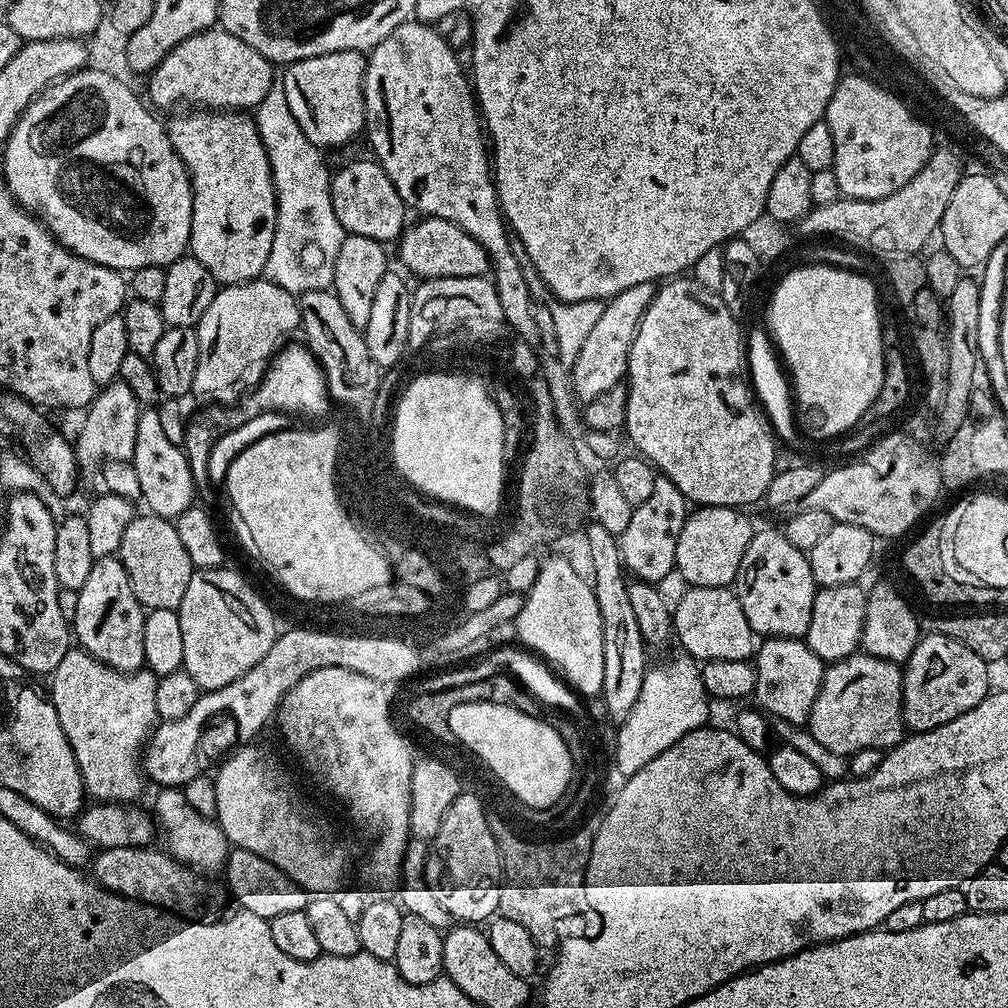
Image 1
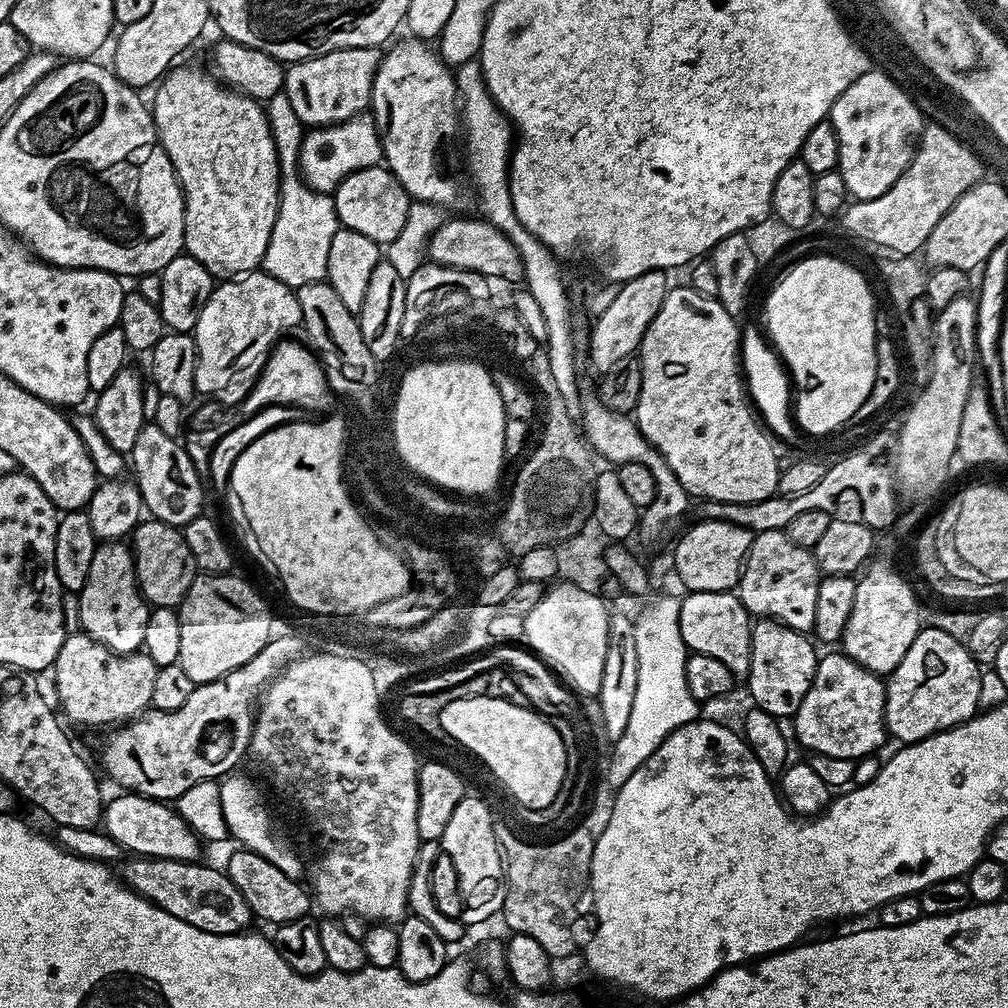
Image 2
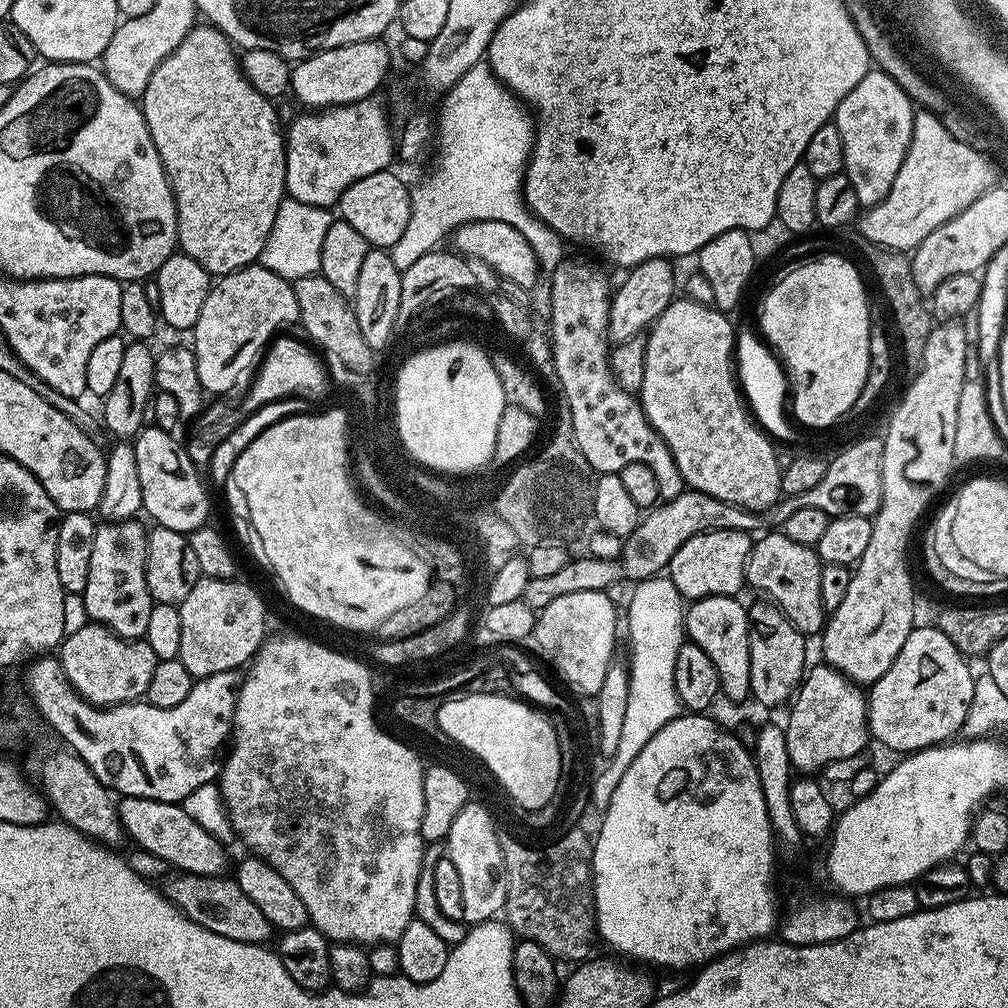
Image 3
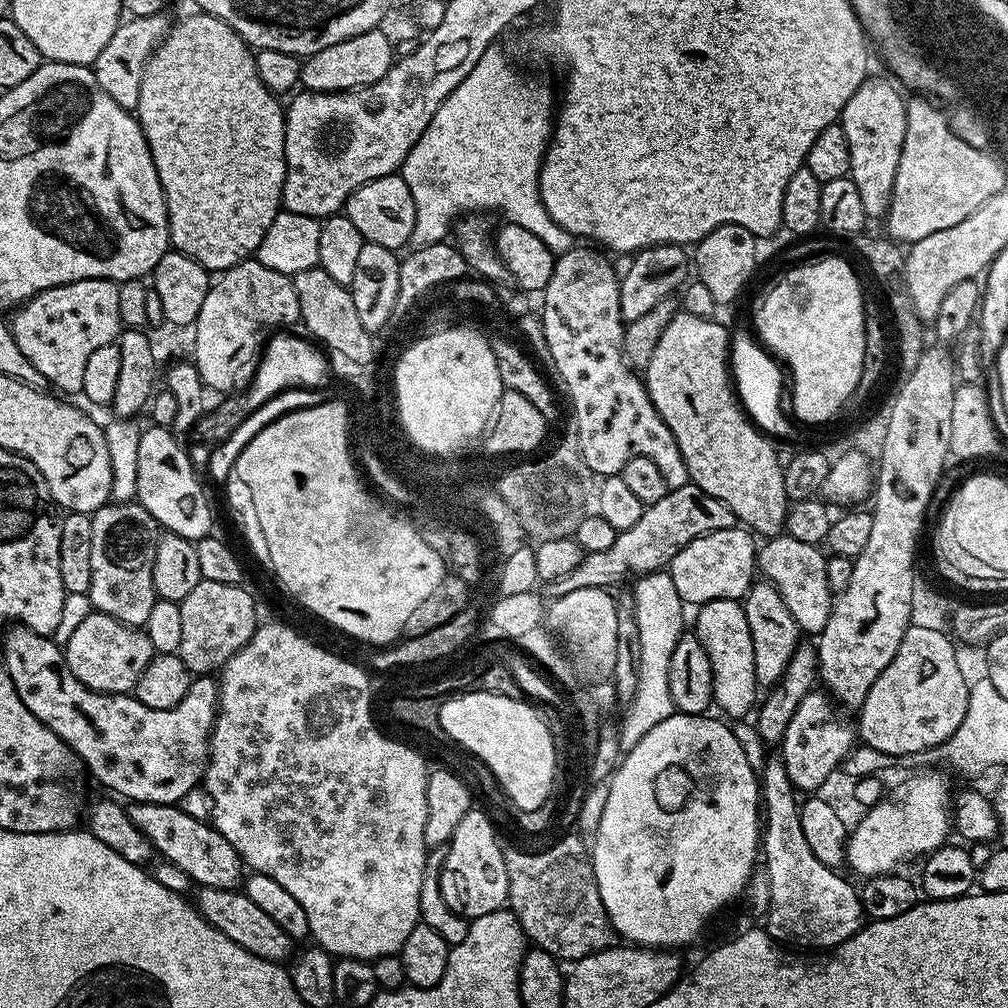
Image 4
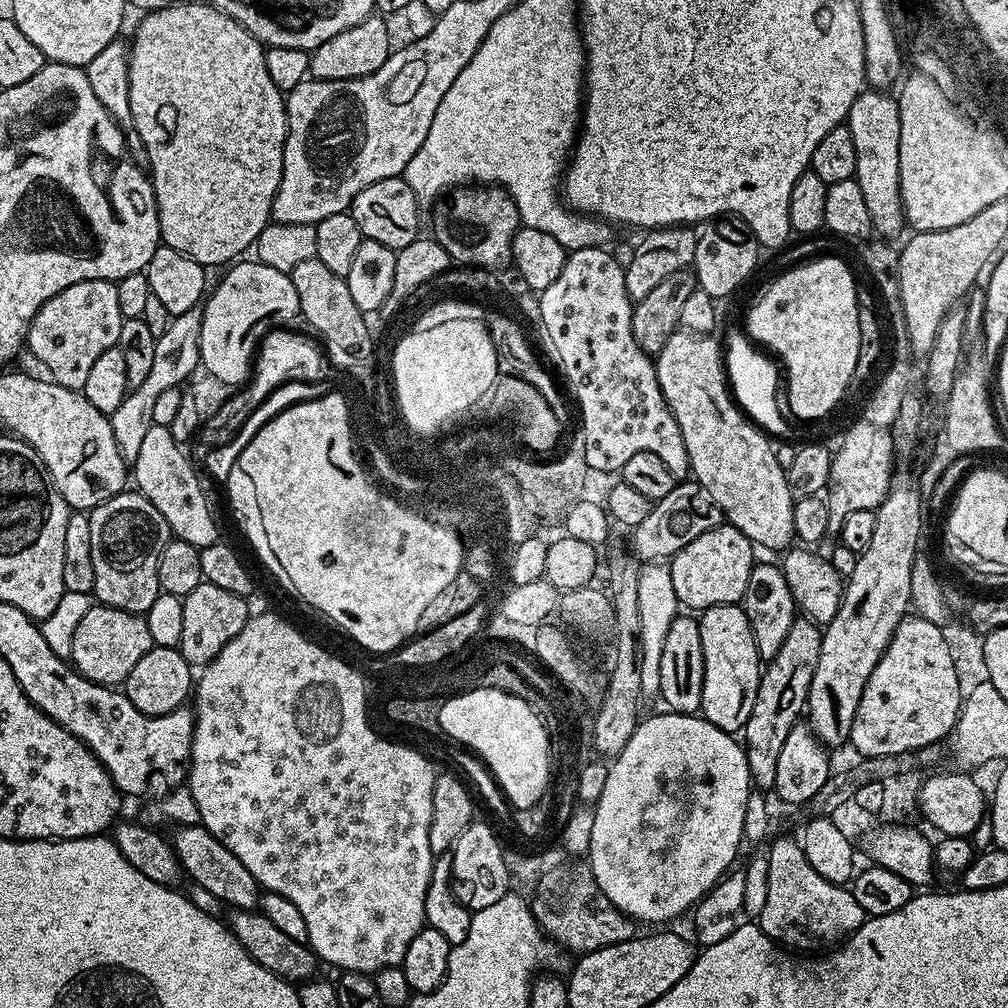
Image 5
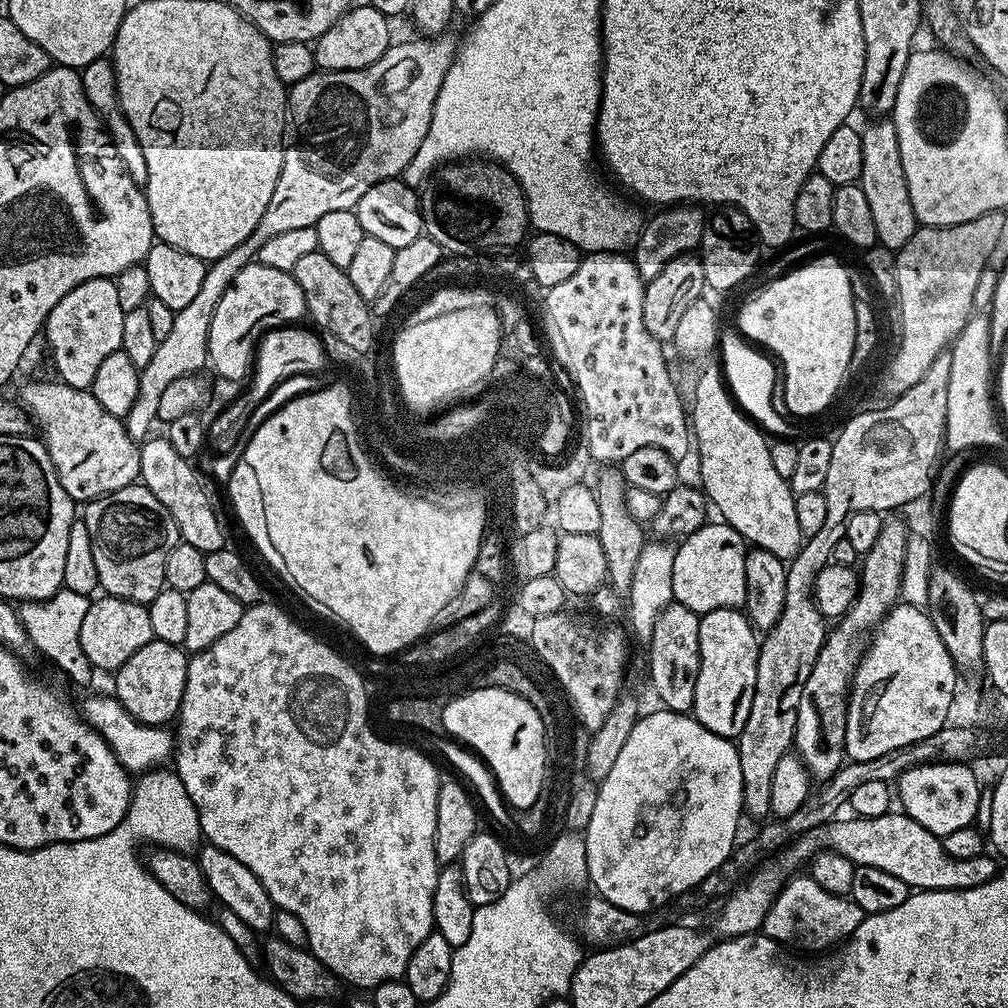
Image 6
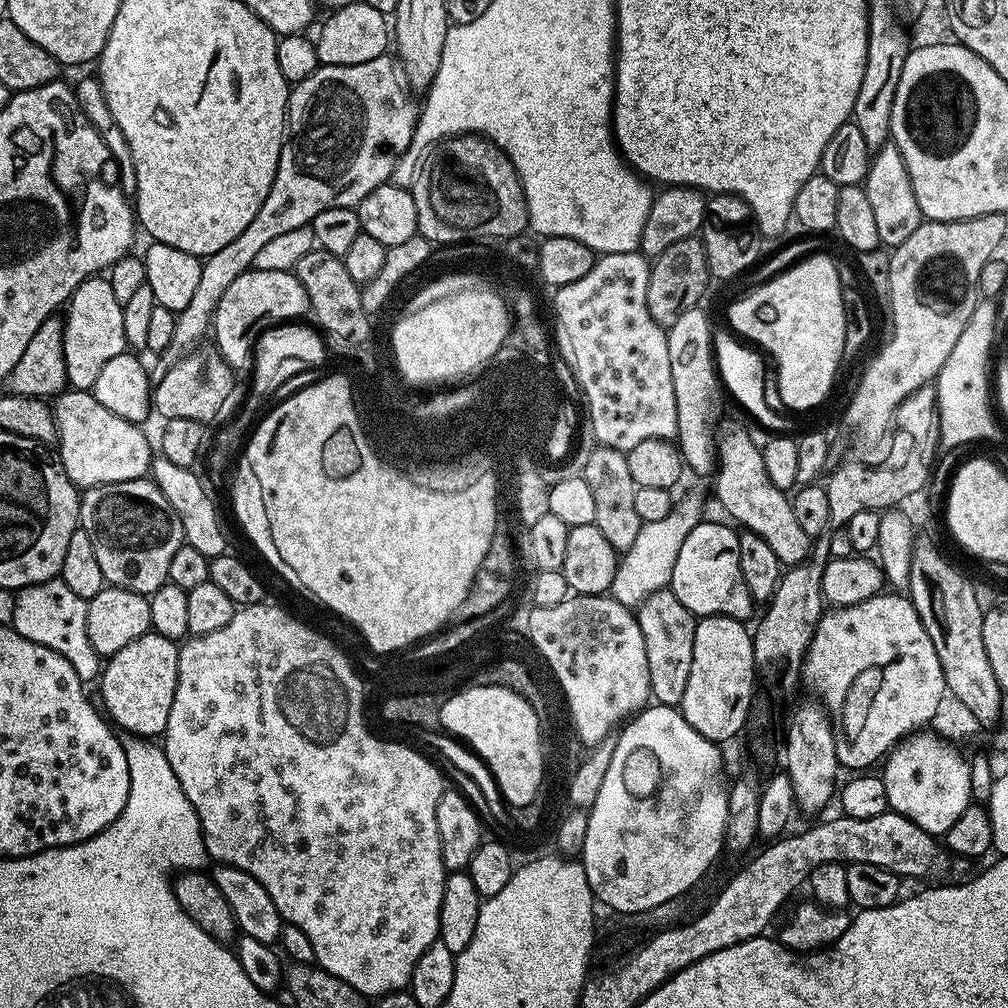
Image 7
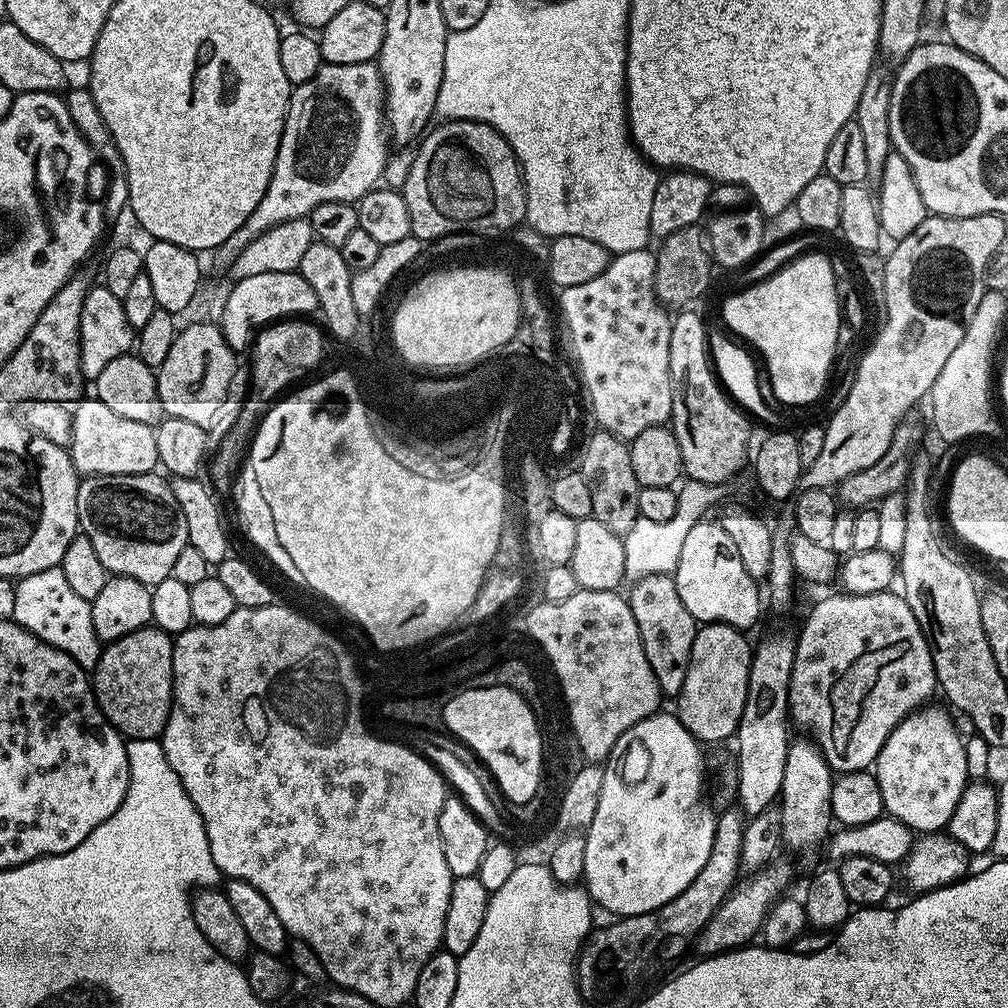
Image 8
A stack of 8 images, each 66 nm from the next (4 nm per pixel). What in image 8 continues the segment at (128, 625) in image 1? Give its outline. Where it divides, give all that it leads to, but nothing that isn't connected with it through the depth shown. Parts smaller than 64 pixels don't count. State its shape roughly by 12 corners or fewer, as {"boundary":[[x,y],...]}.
{"boundary":[[156,472],[86,476],[79,531],[113,576],[172,575],[188,544]]}

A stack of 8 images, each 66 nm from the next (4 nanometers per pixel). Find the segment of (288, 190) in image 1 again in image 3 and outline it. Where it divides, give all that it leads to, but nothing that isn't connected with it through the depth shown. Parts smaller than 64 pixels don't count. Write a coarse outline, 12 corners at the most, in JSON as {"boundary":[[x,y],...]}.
{"boundary":[[285,198],[259,263],[289,282],[317,275],[329,209]]}

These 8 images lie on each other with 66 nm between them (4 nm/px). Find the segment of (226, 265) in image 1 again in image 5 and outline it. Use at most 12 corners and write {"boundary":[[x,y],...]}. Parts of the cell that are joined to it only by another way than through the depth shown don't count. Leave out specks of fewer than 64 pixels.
{"boundary":[[211,2],[128,53],[163,247],[227,265],[288,137],[265,45]]}

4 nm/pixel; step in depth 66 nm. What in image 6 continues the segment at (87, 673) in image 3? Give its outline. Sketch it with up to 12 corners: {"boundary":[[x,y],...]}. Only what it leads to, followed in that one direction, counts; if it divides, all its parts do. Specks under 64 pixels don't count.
{"boundary":[[100,594],[86,610],[81,646],[114,674],[149,644],[147,604]]}

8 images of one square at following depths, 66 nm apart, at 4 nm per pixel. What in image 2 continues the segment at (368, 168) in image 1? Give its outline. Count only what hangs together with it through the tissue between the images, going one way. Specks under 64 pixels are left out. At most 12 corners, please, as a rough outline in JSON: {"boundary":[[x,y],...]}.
{"boundary":[[387,166],[336,187],[341,225],[387,246],[405,235],[410,197]]}

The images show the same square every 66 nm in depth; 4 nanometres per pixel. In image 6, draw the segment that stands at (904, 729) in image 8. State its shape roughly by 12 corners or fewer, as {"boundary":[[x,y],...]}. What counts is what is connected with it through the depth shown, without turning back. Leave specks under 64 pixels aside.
{"boundary":[[967,763],[915,764],[899,807],[942,838],[973,827],[982,787]]}

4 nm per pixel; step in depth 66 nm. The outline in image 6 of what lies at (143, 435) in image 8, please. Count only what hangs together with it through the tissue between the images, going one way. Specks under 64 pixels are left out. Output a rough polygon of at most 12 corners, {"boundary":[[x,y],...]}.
{"boundary":[[36,380],[18,400],[73,502],[140,480],[123,419],[89,389]]}

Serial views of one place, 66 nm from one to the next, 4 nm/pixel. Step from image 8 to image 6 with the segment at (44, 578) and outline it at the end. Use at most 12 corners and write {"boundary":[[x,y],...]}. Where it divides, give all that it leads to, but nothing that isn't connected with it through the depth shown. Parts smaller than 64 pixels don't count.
{"boundary":[[63,588],[18,610],[33,649],[78,686],[94,675],[81,646],[89,597]]}

